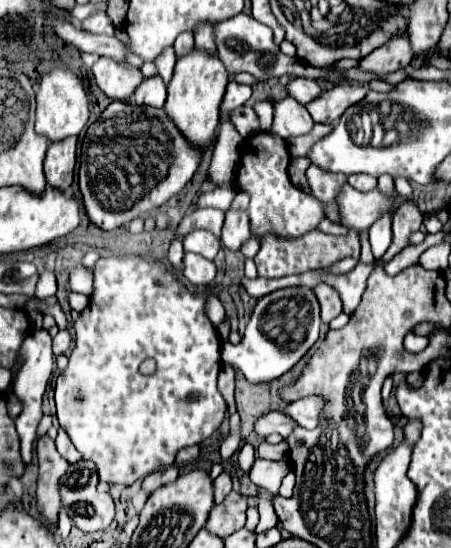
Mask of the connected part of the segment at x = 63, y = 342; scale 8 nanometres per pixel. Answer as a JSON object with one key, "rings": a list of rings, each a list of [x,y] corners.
{"rings":[[[58,331],[58,335],[54,337],[54,355],[62,355],[70,349],[72,345],[72,335],[68,331]]]}

